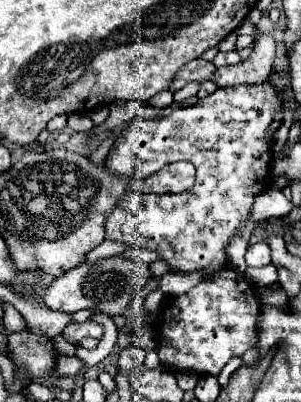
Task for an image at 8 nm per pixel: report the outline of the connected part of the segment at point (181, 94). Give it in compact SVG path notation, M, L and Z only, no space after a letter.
M193 81L174 93L176 95L176 101L181 102L189 97L197 96L198 90L198 83Z

